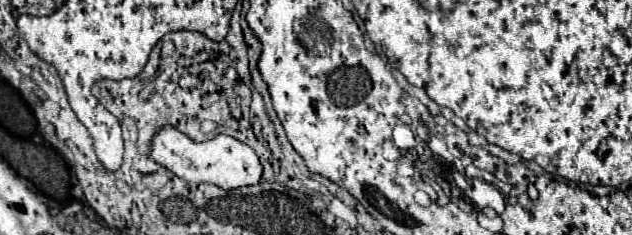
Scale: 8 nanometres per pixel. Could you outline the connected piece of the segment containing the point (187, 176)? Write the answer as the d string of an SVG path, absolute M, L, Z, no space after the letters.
M163 127L155 137L153 137L153 147L151 147L151 157L167 167L171 173L185 181L199 181L199 183L213 183L225 191L229 189L239 189L245 185L257 185L263 175L263 165L257 157L257 153L229 137L229 135L217 135L211 141L203 143L193 143L187 135L177 131L175 127Z

